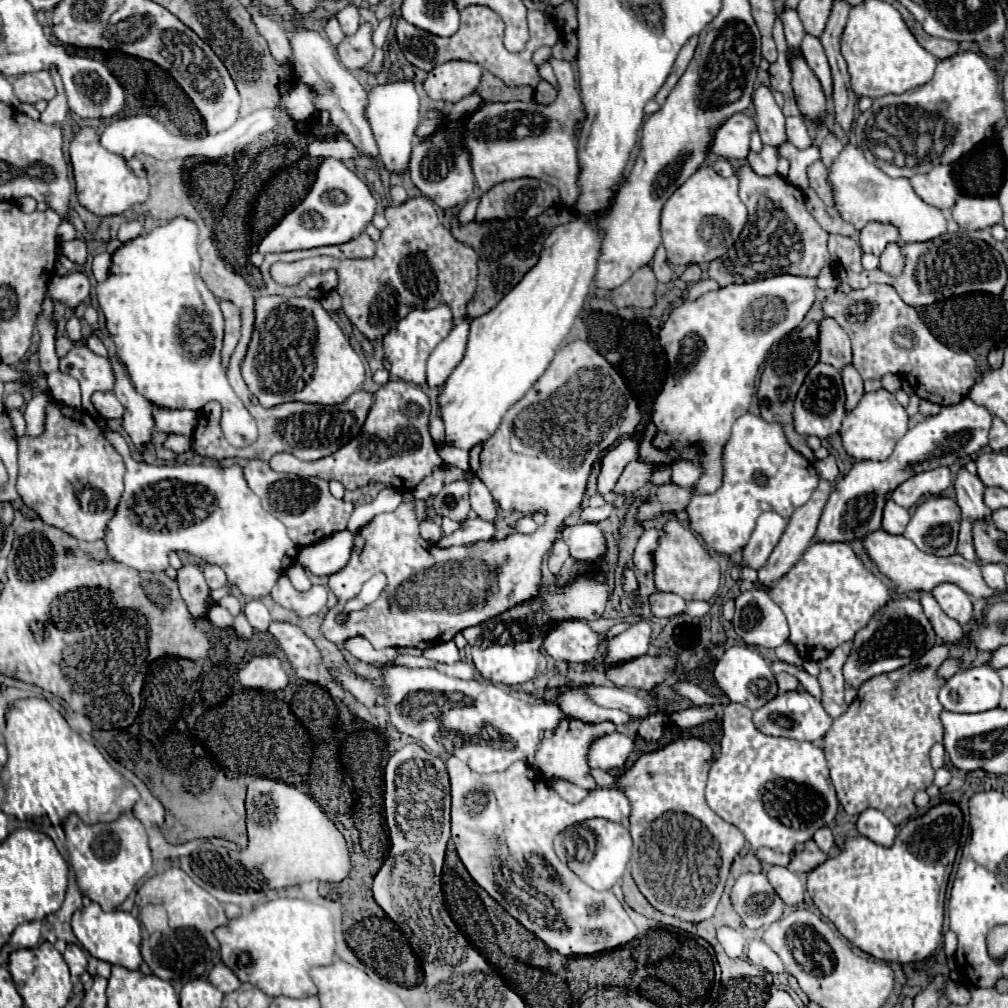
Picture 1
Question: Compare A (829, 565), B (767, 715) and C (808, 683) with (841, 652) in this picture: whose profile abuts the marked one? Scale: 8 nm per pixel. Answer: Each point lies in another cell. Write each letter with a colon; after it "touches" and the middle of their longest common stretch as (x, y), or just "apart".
A: touches (834, 649)
B: touches (825, 710)
C: touches (820, 686)

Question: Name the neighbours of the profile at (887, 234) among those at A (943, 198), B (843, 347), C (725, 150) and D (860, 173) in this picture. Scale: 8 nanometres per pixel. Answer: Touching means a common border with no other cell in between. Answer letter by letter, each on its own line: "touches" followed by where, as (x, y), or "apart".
A: apart
B: apart
C: apart
D: touches (884, 223)

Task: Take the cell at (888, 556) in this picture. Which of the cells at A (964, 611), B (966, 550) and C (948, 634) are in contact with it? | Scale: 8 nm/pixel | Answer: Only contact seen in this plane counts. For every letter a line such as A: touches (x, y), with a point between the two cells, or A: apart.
A: touches (955, 585)
B: touches (965, 558)
C: touches (924, 590)

